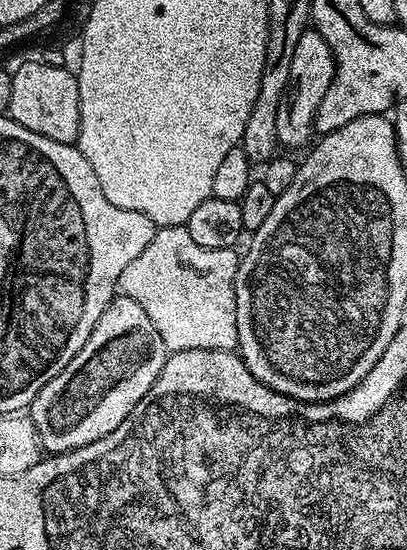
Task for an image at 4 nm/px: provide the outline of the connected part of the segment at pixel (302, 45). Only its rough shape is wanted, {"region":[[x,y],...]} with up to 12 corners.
{"region":[[308,28],[277,108],[280,147],[312,141],[335,57]]}

